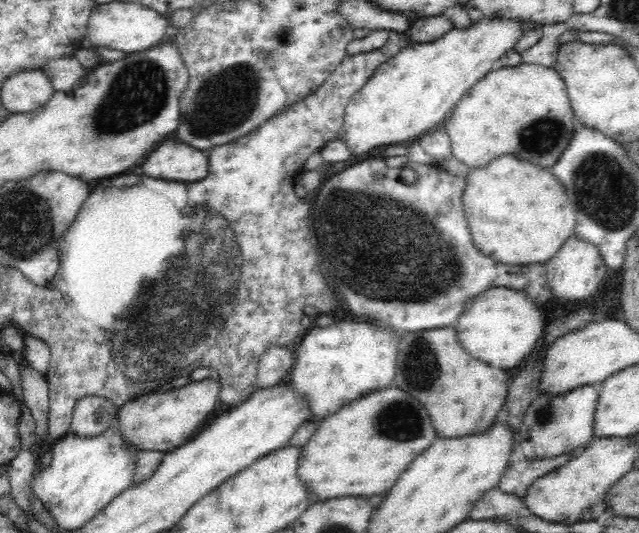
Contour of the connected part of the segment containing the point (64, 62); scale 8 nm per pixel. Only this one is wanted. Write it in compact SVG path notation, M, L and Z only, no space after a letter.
M74 56L57 57L41 68L55 91L71 91L88 73L88 69Z

